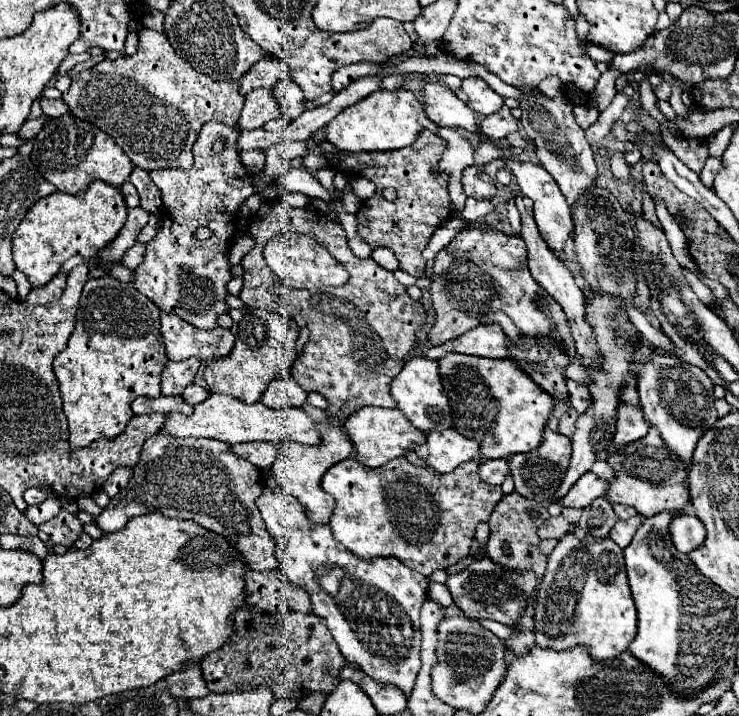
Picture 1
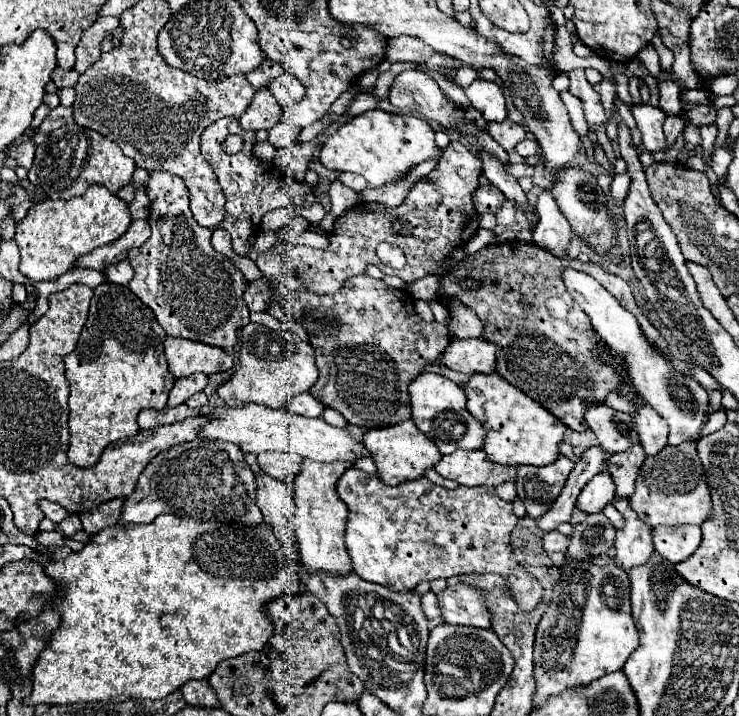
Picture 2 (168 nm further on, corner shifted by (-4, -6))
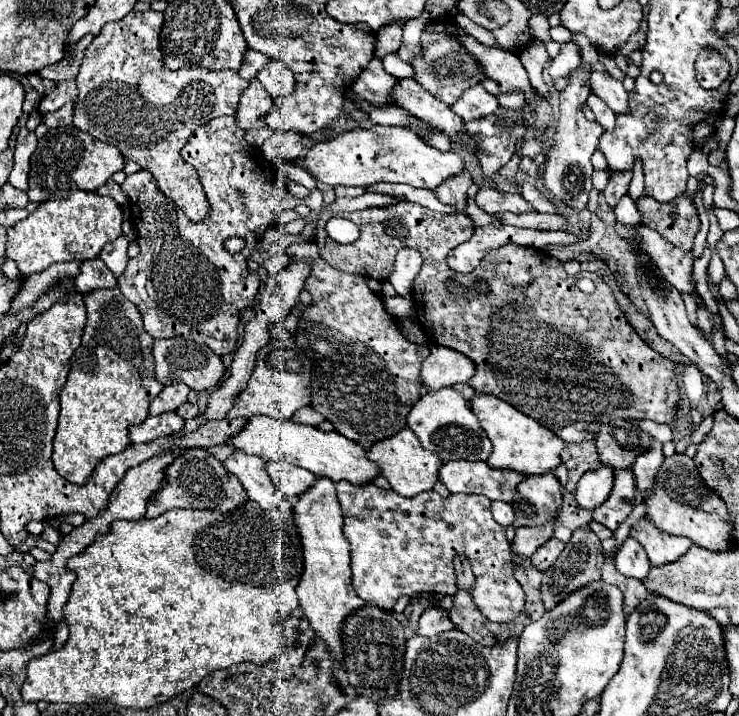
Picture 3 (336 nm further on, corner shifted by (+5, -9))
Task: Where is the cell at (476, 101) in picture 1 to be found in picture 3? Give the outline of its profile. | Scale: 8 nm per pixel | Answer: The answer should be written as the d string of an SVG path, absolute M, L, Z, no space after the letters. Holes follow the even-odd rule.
M480 83L474 85L472 89L466 89L464 95L460 97L460 101L456 101L456 105L452 105L452 111L458 117L462 117L464 121L486 117L486 115L494 113L496 109L498 109L498 99L494 95L490 95Z

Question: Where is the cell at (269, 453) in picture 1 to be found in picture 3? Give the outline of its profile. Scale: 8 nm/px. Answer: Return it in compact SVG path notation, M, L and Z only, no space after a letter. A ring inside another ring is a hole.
M268 461L268 475L288 499L300 497L318 481L314 473L300 469L288 461Z

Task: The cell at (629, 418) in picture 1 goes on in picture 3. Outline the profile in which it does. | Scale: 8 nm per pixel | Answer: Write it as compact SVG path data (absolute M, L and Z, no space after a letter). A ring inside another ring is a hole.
M616 471L614 489L610 497L592 513L592 519L610 531L616 531L618 525L632 513L636 503L636 487L632 471Z

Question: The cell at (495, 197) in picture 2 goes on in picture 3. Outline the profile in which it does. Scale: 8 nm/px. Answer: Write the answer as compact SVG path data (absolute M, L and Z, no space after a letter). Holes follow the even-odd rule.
M482 187L476 193L476 205L486 211L488 215L496 215L496 213L504 213L504 211L512 211L512 213L528 213L534 211L534 207L524 201L522 195L518 193L504 193L498 189L486 189Z

